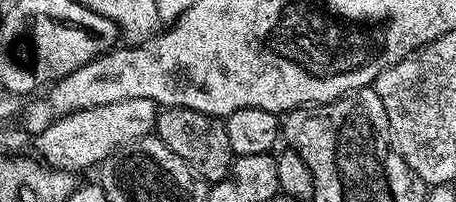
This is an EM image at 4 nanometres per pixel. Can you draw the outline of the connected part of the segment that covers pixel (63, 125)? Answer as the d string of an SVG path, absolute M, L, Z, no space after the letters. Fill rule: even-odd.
M135 97L64 115L62 119L57 119L36 136L38 151L36 154L50 167L60 167L62 171L81 173L84 167L96 168L108 155L115 154L125 143L150 134L157 126L158 110L156 103L143 97Z

